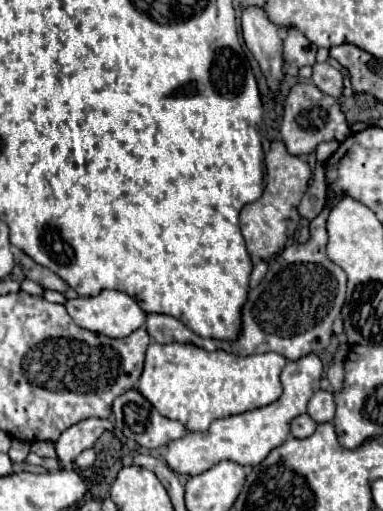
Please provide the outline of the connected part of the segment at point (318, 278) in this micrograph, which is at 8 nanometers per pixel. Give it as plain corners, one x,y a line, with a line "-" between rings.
324,207
310,223
314,223
314,235
304,241
304,243
292,243
288,245
280,255
270,259
270,271
262,279
262,283
256,289
250,289
248,301
242,311
242,335
238,341
228,343
228,341
216,341
216,339
202,339
196,333
192,333
184,323
170,315
158,315
150,313
146,315
146,331
154,343
170,343
172,339
178,343
194,343
198,347
204,347
208,351
214,349
224,349
240,355
254,355
254,353
266,353
274,351
284,355
286,359
300,359
308,353
320,353
322,349
328,347
330,337
332,337
332,321
340,315
342,303
344,303
344,293
346,293
346,275
344,271
332,263
324,255
324,247
328,243
328,233
326,233
326,217
330,213
330,207

